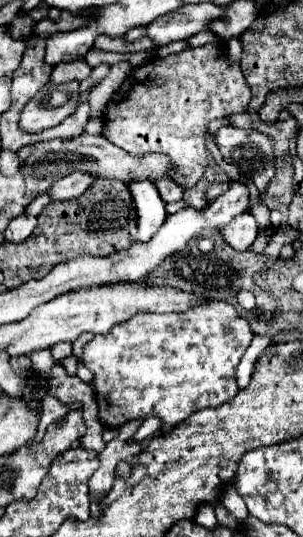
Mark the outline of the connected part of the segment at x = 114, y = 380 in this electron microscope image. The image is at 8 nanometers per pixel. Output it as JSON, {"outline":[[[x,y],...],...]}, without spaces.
{"outline":[[[213,300],[211,304],[189,308],[181,314],[143,314],[123,324],[117,324],[107,334],[95,336],[83,352],[83,364],[95,372],[95,398],[99,404],[99,420],[105,426],[121,426],[129,420],[159,416],[163,418],[161,432],[169,432],[197,410],[217,408],[235,396],[235,368],[253,340],[251,326],[227,302]]]}

